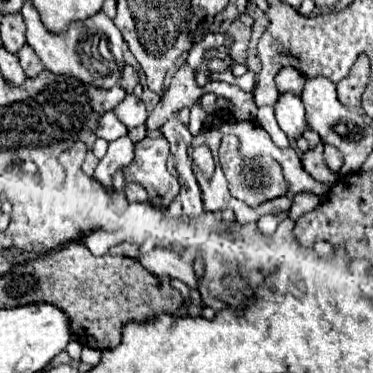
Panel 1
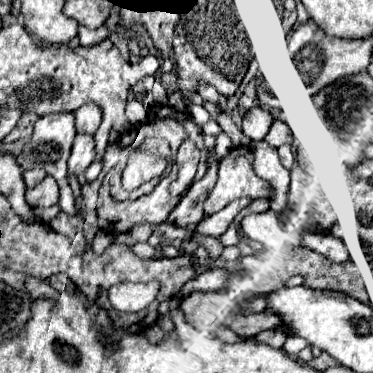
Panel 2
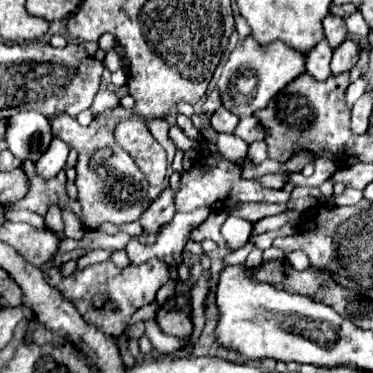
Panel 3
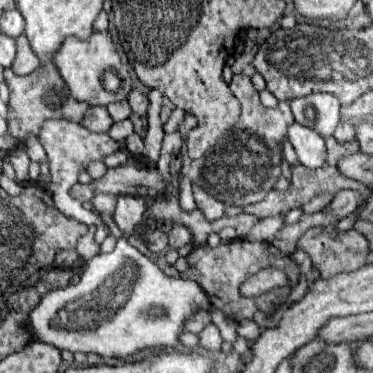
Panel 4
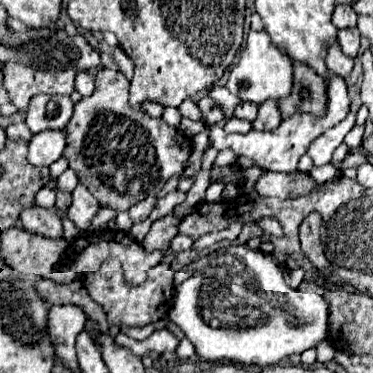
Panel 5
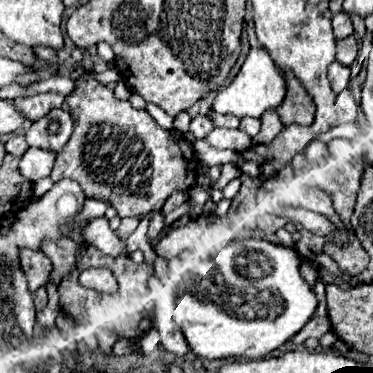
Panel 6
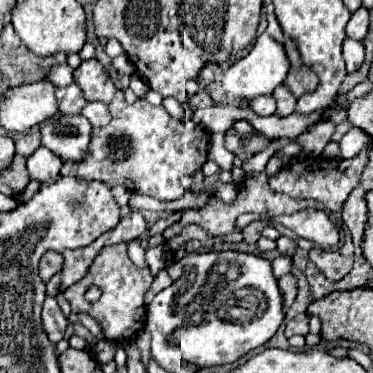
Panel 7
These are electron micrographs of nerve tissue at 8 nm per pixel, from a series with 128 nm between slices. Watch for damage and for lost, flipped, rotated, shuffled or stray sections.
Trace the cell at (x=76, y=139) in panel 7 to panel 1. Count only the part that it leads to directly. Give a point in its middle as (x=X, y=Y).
(x=345, y=130)

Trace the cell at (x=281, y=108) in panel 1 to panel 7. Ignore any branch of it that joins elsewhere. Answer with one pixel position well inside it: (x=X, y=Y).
(x=43, y=166)

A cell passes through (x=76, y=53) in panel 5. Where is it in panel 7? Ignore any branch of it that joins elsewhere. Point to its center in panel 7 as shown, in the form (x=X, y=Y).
(x=71, y=100)

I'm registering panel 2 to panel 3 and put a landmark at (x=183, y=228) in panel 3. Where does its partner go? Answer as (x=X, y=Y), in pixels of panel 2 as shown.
(x=204, y=228)

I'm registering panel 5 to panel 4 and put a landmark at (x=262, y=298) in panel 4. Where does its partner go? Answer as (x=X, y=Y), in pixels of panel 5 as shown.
(x=122, y=299)

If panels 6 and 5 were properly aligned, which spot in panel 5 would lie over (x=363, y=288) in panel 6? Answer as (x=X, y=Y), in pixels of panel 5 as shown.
(x=361, y=301)

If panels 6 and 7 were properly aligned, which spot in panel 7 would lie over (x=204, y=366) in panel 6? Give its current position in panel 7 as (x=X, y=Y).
(x=190, y=368)

